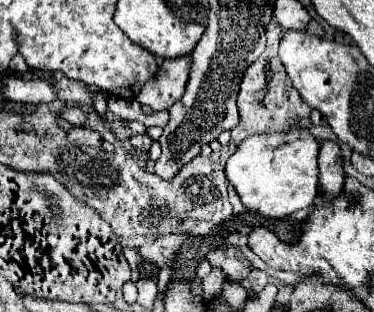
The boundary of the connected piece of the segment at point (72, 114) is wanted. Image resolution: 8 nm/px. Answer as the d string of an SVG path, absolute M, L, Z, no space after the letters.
M64 107L60 111L60 115L62 115L62 119L66 119L68 123L72 123L76 127L80 127L80 125L86 123L86 113L80 107Z

